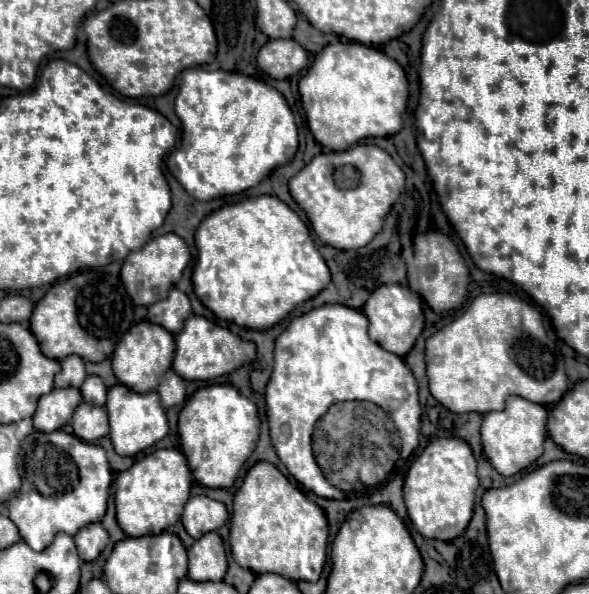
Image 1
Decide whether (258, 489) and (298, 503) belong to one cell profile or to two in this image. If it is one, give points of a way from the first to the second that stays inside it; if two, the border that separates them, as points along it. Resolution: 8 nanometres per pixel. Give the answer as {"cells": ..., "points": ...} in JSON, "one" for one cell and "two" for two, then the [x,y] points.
{"cells":"one","points":[[282,491]]}

